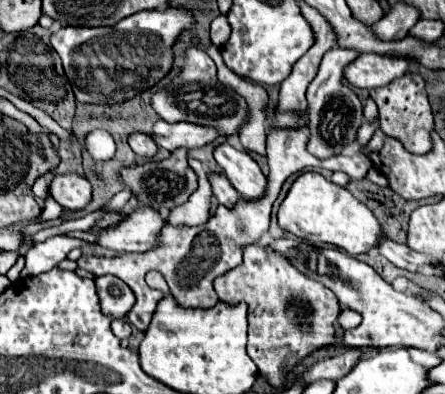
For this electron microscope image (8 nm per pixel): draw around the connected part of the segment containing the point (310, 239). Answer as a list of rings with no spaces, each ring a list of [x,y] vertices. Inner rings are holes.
[[[305,171],[295,179],[277,211],[277,223],[283,231],[311,245],[335,245],[345,249],[349,255],[365,253],[367,247],[377,245],[377,241],[383,237],[379,221],[365,205],[361,205],[345,187],[327,181],[315,171]]]

